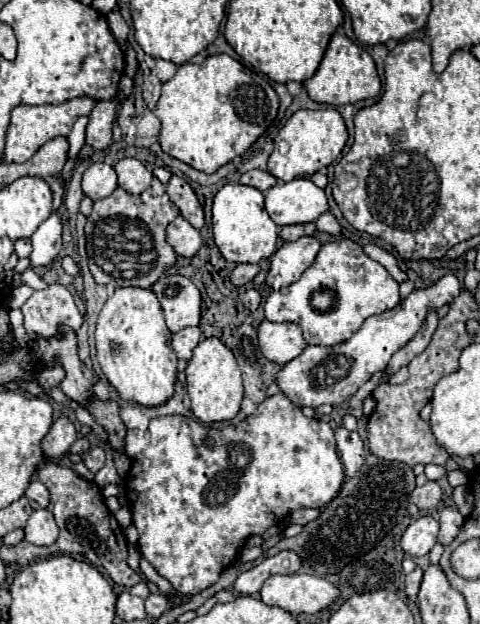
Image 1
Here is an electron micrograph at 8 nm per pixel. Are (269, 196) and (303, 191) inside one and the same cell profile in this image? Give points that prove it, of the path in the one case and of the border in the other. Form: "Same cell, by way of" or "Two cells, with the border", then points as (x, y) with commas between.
Same cell, by way of (287, 193)

